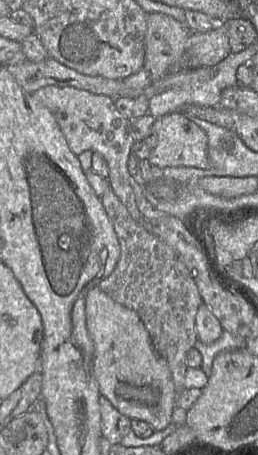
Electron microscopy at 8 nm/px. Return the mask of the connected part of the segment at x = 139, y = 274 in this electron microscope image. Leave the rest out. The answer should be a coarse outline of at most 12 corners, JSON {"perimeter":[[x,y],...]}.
{"perimeter":[[101,201],[121,252],[97,287],[139,315],[178,396],[202,297],[179,255]]}

